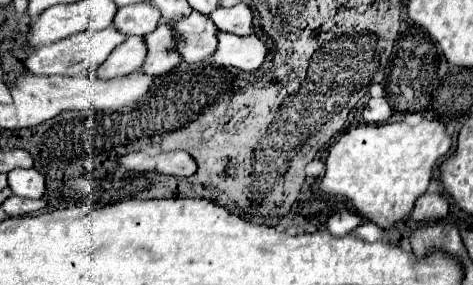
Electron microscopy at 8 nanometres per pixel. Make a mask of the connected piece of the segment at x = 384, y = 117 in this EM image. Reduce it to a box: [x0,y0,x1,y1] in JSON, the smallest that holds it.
[362,97,392,123]

